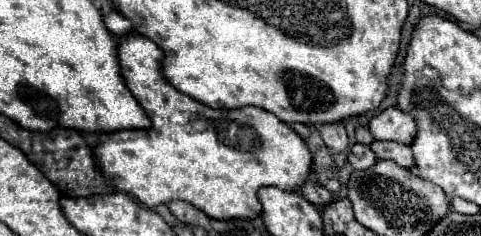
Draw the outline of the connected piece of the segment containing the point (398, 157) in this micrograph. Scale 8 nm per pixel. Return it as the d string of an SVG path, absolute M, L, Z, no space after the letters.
M374 141L370 143L370 149L376 153L378 159L390 159L396 161L398 165L412 169L414 167L414 159L412 159L412 151L408 145L404 143L386 143L386 141Z

